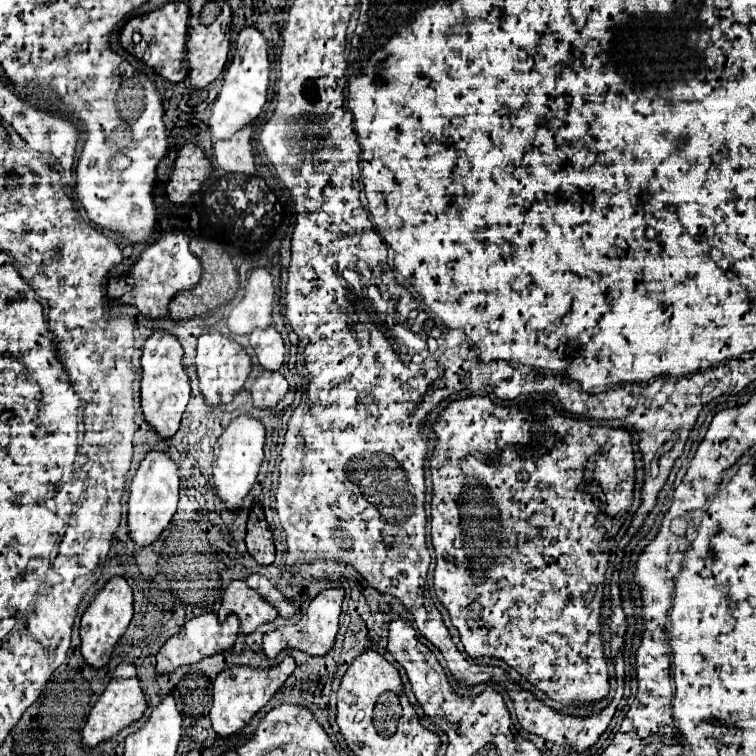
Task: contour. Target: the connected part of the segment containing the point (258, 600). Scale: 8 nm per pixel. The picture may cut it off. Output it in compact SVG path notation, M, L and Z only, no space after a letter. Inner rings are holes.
M232 581L222 597L222 607L218 611L218 621L224 621L228 615L238 615L240 633L250 635L258 631L260 625L274 621L278 611L266 603L256 591L252 591L244 581Z

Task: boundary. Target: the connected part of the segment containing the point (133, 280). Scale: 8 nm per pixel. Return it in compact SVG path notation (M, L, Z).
M172 231L156 243L146 245L142 251L138 263L132 267L130 273L122 277L112 277L108 285L108 297L114 299L114 303L134 305L138 311L148 319L162 319L168 315L168 303L182 291L194 289L194 285L202 277L200 259L194 257L188 249L188 237L182 231Z

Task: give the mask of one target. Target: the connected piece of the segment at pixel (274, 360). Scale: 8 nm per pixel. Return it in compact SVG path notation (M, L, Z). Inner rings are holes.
M274 327L256 329L250 335L250 347L256 351L258 363L264 371L278 371L284 363L284 341Z

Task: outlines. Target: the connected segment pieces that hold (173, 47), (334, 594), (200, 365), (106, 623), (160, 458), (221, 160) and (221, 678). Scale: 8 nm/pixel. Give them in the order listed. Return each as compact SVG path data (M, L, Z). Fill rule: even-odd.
M168 3L168 5L164 5L152 13L138 15L138 17L130 19L124 25L124 29L120 31L120 43L128 53L138 57L154 73L162 75L170 83L180 83L186 79L184 45L186 45L186 33L188 33L188 17L190 17L190 9L186 3ZM134 31L142 33L142 41L138 45L132 43Z
M326 589L322 591L302 615L302 619L294 627L282 627L264 635L264 653L268 659L274 659L284 649L298 649L308 655L328 655L334 647L334 639L338 633L338 615L344 599L344 589Z
M218 331L204 333L198 339L194 365L196 365L196 375L198 375L198 381L200 381L200 393L210 407L230 403L234 399L234 395L238 391L242 391L244 381L248 379L250 367L252 367L246 351L238 343L234 343L230 337L220 335Z
M114 577L106 583L106 587L96 595L94 603L86 609L80 623L80 653L88 667L100 669L108 663L108 657L120 637L126 633L132 619L132 589L122 577Z
M150 451L132 479L128 497L128 535L138 547L152 545L172 521L178 505L178 485L180 477L176 463L166 453Z
M252 125L240 129L236 137L226 141L214 141L214 159L220 169L226 173L238 173L252 177L257 171L254 151L250 145Z
M288 655L280 665L272 669L252 669L252 667L230 667L222 671L214 681L214 703L210 709L210 721L212 729L218 733L218 737L232 737L240 729L244 729L250 719L274 697L278 689L286 683L286 679L296 669L294 659Z

